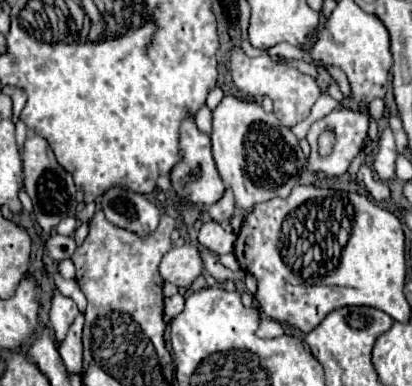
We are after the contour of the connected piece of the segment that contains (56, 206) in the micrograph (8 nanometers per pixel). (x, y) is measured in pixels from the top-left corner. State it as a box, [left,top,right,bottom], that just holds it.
[23,134,77,232]

